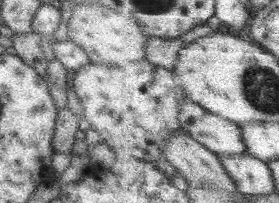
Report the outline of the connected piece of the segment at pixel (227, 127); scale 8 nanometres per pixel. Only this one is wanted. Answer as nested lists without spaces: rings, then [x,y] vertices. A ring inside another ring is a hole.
[[[192,98],[180,102],[182,128],[216,154],[240,155],[246,152],[243,131],[228,118],[209,113]]]

